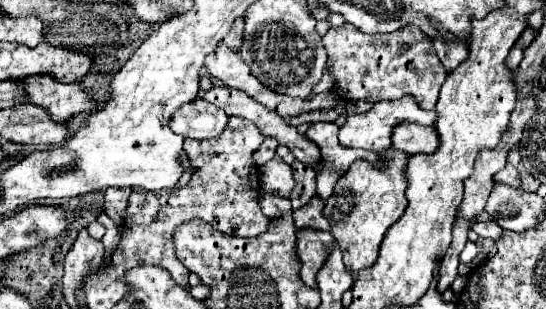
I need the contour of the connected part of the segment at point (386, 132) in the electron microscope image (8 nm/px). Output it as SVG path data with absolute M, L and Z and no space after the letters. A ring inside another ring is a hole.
M404 96L400 100L382 100L382 102L376 102L374 108L370 112L364 112L364 114L352 114L346 118L344 126L340 126L340 132L338 132L338 140L344 148L364 148L364 150L370 150L370 152L378 152L378 150L384 150L384 148L390 148L392 144L392 128L400 122L416 122L416 124L422 124L422 126L434 126L434 120L436 120L436 112L434 110L422 110L416 100L412 100L412 96Z

